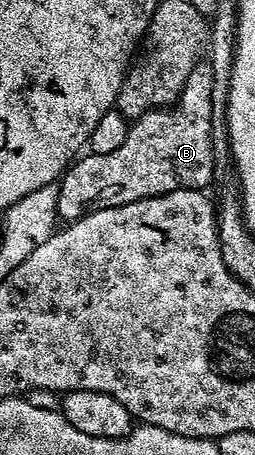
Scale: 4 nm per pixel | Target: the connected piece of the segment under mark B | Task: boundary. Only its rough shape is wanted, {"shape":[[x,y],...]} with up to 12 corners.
{"shape":[[215,69],[57,181],[58,216],[212,184]]}

